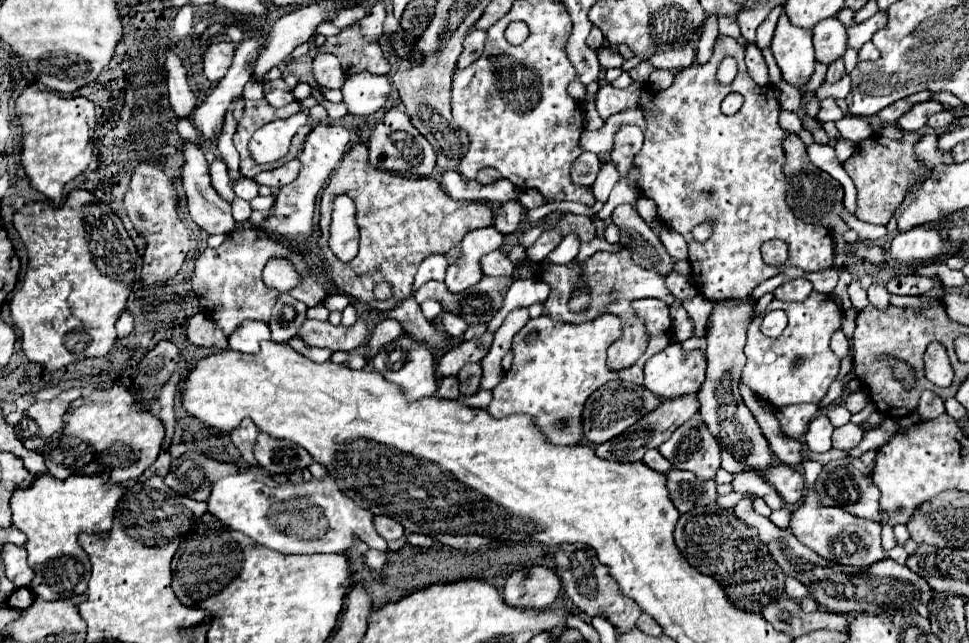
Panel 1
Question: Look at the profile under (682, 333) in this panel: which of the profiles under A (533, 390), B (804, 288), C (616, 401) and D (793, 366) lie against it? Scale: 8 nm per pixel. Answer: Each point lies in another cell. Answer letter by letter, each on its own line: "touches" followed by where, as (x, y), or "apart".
A: touches (671, 323)
B: apart
C: apart
D: apart

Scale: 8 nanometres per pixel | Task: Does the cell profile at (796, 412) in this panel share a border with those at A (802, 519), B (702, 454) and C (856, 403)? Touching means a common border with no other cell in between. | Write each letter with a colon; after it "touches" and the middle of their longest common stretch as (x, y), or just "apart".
A: apart
B: apart
C: apart

